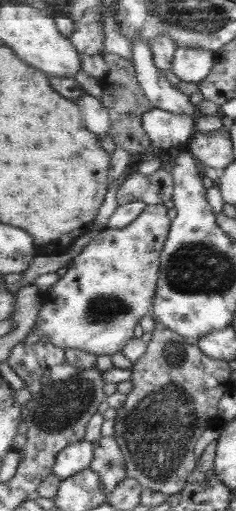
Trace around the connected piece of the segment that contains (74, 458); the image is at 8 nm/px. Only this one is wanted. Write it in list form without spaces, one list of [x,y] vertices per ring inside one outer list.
[[[80,440],[62,450],[58,455],[58,461],[54,473],[63,480],[84,469],[92,467],[96,455],[96,444],[94,442]]]

